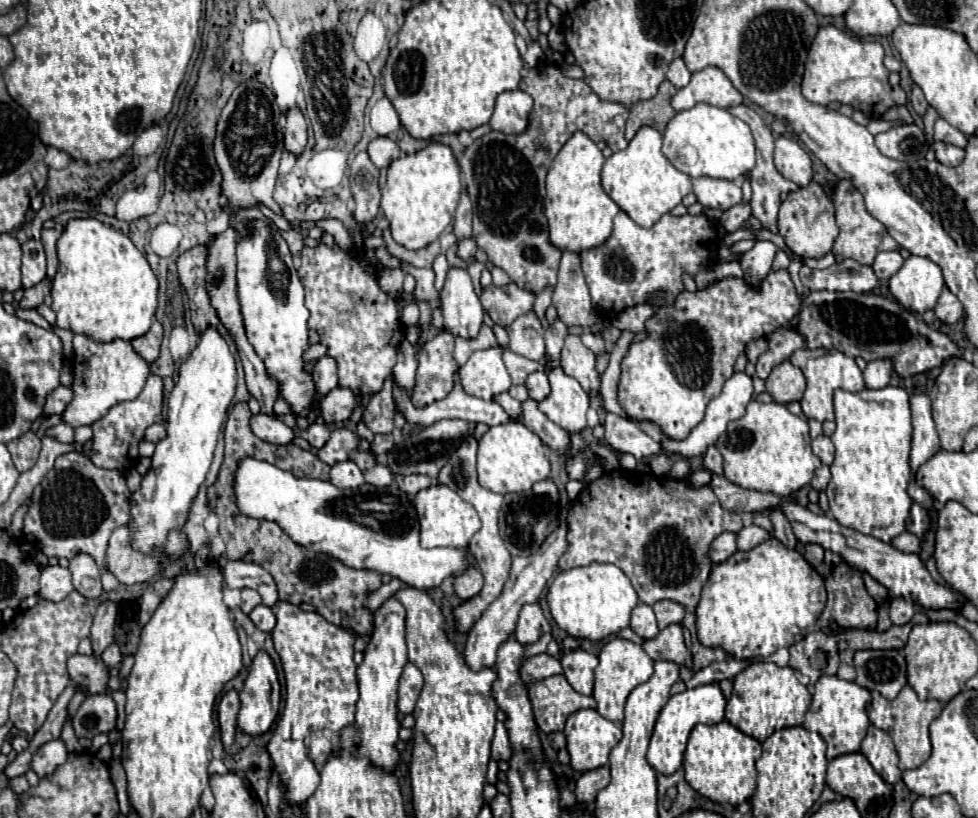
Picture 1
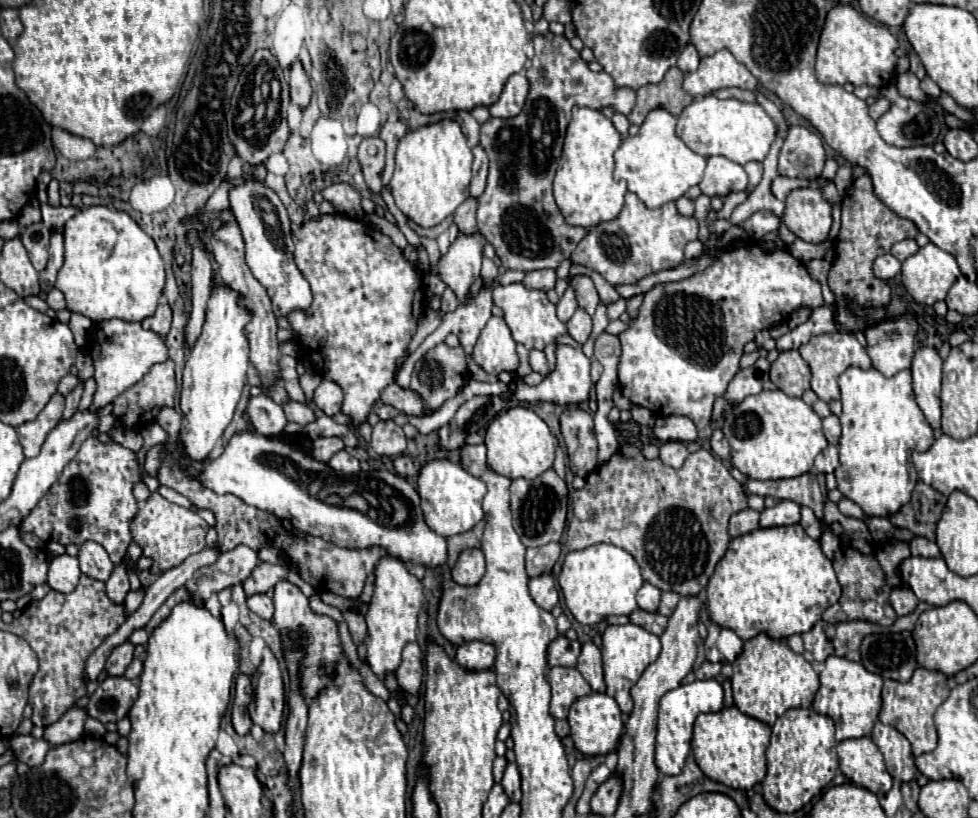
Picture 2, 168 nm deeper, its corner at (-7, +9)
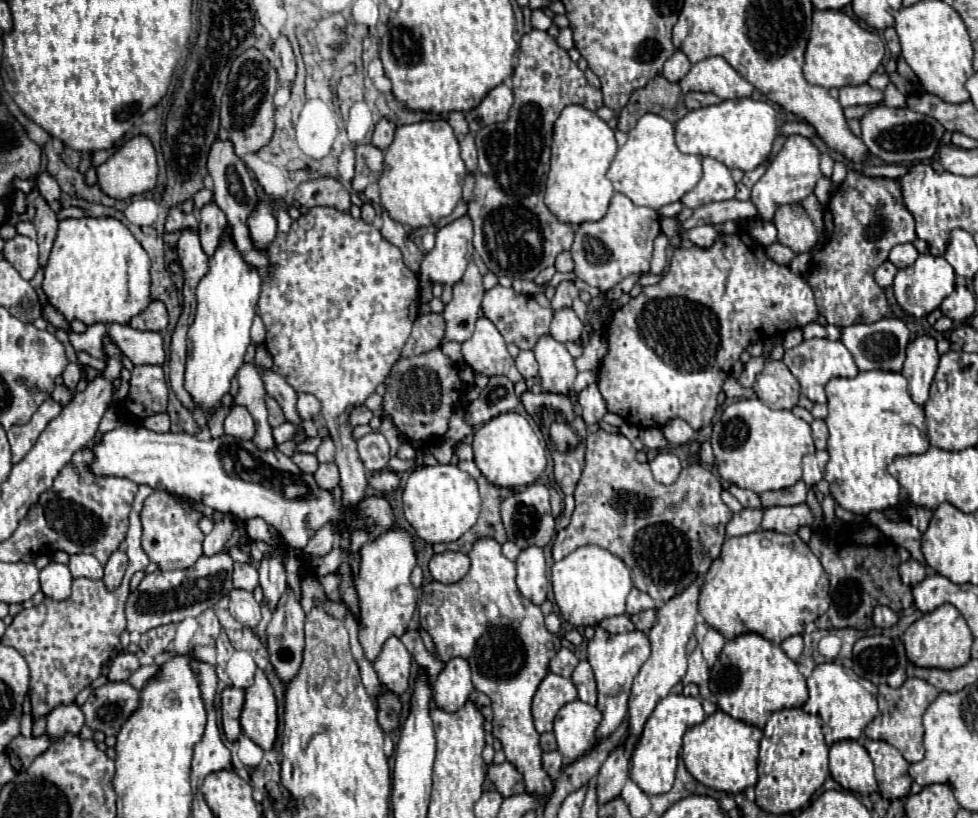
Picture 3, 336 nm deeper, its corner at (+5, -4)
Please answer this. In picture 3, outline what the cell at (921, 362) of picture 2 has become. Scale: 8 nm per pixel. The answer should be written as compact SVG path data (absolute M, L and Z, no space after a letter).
M918 337L908 345L902 375L908 381L912 401L920 407L924 407L928 401L928 389L934 379L938 361L940 357L936 351L936 341L932 337Z

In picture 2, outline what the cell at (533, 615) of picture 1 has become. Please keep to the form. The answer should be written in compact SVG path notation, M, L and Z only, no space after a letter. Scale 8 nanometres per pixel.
M550 572L530 578L530 594L534 602L544 610L552 610L558 604L558 591Z

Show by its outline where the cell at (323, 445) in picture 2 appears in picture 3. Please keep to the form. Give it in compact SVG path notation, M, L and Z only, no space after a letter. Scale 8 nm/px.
M294 453L292 461L304 471L304 473L314 473L318 469L318 459L314 453Z

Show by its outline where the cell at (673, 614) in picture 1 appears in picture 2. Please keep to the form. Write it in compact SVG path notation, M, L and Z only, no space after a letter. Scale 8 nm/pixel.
M662 592L662 600L660 600L660 606L658 606L658 614L662 616L670 616L678 604L680 596L676 592Z

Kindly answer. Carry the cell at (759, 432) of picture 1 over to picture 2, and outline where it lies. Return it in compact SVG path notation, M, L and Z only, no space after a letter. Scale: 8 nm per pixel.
M782 390L748 396L732 408L734 422L724 422L722 430L730 442L732 464L754 480L796 478L812 470L814 458L828 442L822 434L822 420L804 404L802 398L790 398Z

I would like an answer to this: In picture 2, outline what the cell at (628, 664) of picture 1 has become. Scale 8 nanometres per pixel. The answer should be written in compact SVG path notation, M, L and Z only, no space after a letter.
M624 624L624 626L608 626L602 634L602 660L604 660L604 678L606 678L606 694L612 696L622 714L628 716L632 712L630 688L638 682L648 664L652 664L660 654L660 638L652 632L646 632L642 626Z

